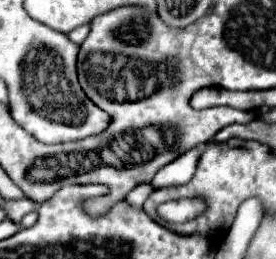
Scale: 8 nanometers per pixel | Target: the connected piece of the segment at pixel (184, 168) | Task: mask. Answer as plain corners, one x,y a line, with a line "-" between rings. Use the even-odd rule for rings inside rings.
192,148
188,150
186,154
182,154
180,158
176,158
174,162
166,164
154,178
152,178
152,186
154,190
160,190
160,188
166,188
166,186
180,186
180,184
186,184
192,174
194,174
194,168
196,168
196,160
200,156
200,150
202,148

